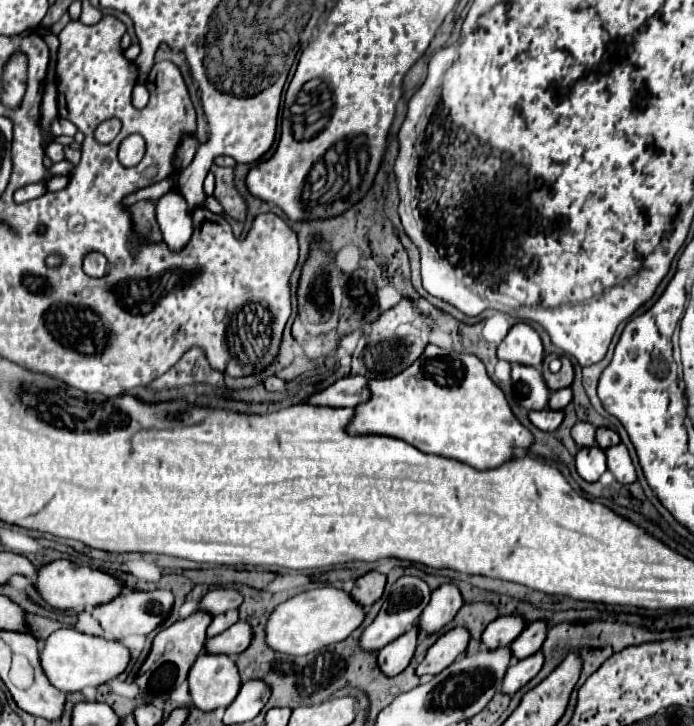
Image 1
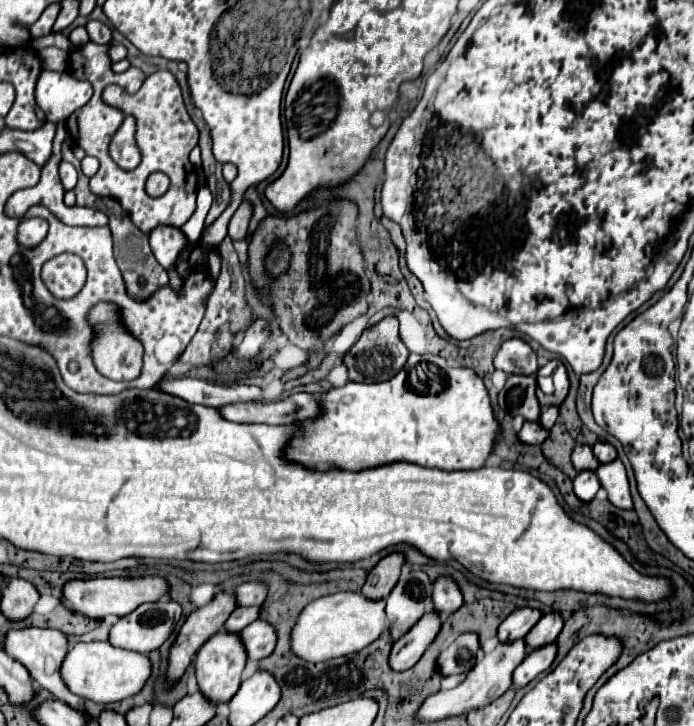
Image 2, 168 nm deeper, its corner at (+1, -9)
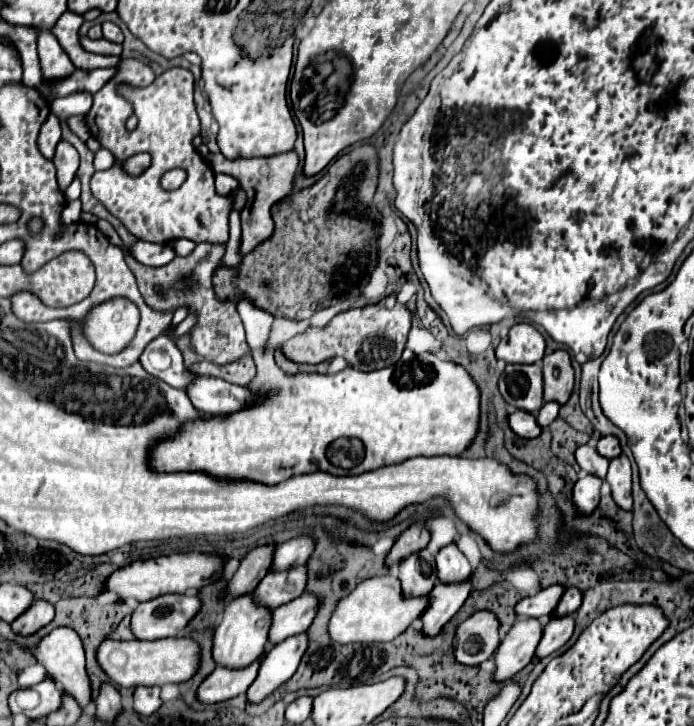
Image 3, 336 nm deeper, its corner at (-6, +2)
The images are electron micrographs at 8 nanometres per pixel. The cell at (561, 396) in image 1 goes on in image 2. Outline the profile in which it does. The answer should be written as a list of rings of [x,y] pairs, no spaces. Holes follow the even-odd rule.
[[[545,407],[545,409],[541,411],[541,417],[539,417],[541,427],[551,429],[551,427],[555,425],[555,421],[557,421],[557,415],[559,415],[559,409],[557,409],[557,407]]]

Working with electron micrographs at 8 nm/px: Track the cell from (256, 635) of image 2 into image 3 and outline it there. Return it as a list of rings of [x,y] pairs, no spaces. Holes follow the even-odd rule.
[[[302,594],[276,610],[272,610],[272,624],[268,630],[268,642],[280,644],[282,640],[296,636],[300,632],[306,632],[306,628],[312,624],[316,616],[318,600],[314,594]]]

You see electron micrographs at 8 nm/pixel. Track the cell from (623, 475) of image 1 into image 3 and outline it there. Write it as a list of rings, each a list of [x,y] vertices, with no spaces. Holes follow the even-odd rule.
[[[626,454],[610,460],[606,482],[612,486],[612,496],[616,504],[624,510],[632,508],[632,470]]]

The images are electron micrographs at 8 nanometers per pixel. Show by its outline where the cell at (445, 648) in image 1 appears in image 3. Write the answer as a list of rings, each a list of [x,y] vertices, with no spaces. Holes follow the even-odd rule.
[[[482,610],[458,626],[454,636],[454,656],[462,664],[478,666],[494,654],[498,644],[498,620],[492,612]]]

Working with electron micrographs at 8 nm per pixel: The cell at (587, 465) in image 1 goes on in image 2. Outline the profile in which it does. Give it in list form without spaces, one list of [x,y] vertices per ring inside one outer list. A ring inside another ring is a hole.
[[[581,471],[581,473],[575,477],[573,485],[575,485],[575,495],[577,495],[583,503],[589,503],[589,501],[595,497],[595,493],[599,491],[599,487],[601,487],[593,471]]]

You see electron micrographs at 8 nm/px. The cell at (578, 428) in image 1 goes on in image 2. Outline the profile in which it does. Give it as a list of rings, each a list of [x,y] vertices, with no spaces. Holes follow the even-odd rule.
[[[577,445],[571,455],[571,463],[575,471],[595,471],[599,467],[593,451],[589,445]]]

